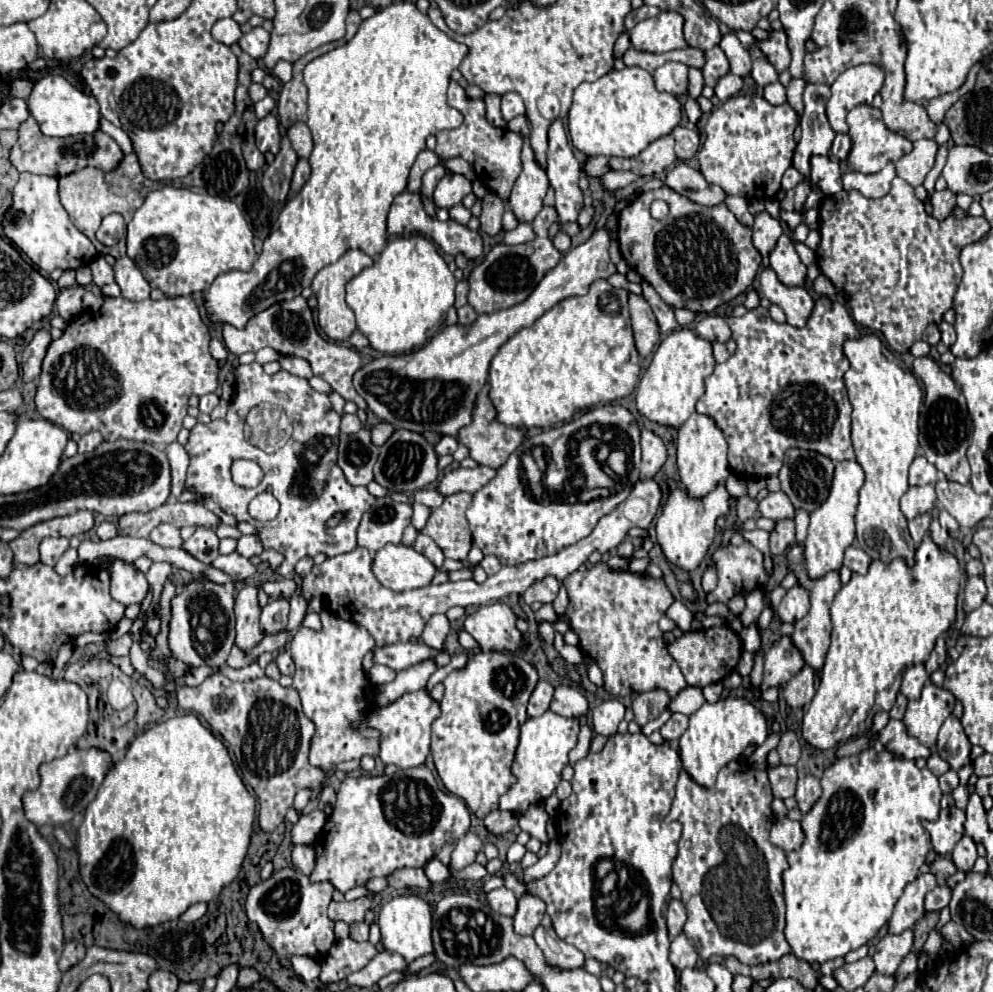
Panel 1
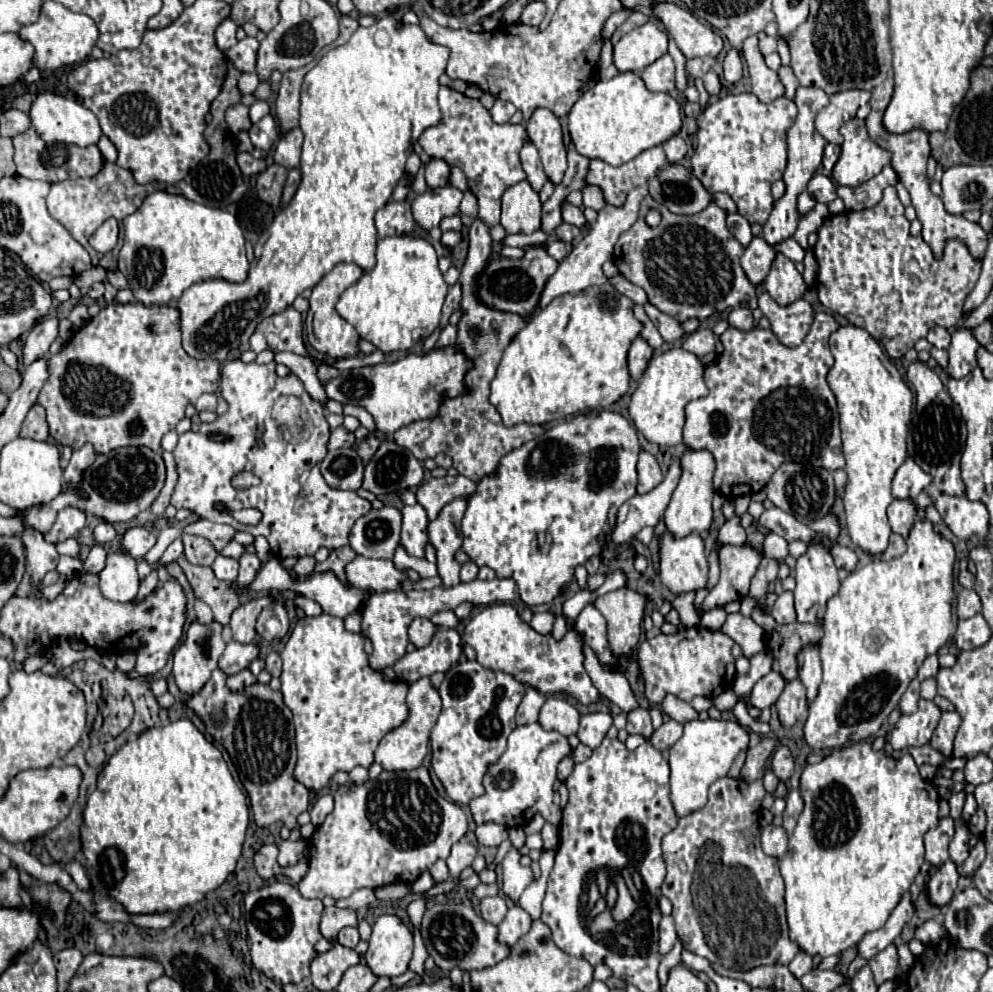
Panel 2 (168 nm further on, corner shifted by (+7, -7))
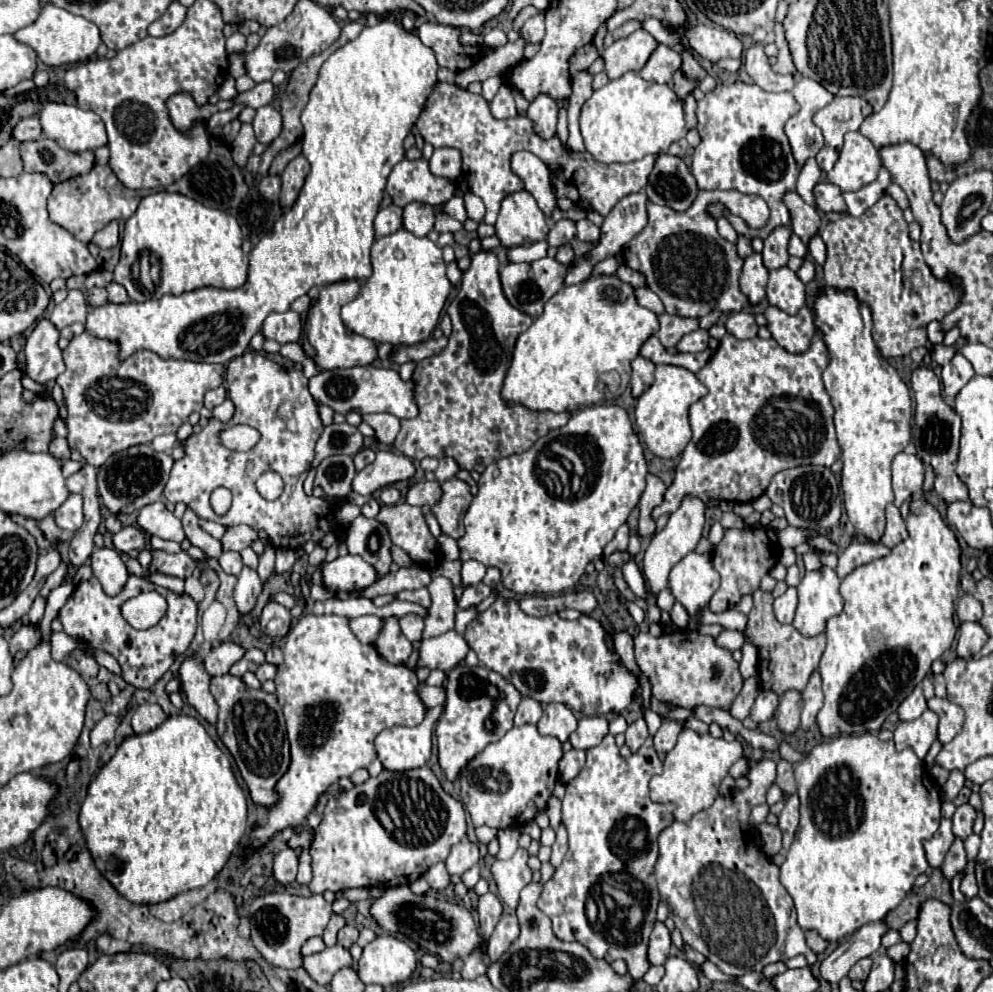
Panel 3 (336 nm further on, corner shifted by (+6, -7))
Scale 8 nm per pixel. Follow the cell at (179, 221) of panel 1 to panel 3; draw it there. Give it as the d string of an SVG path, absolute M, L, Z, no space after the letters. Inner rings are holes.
M151 193L141 199L135 215L125 223L121 259L115 267L115 281L123 285L129 293L131 301L149 301L159 299L167 293L181 295L185 291L193 291L199 287L225 287L237 289L247 281L249 259L241 251L241 227L233 215L197 203L191 197L181 193Z

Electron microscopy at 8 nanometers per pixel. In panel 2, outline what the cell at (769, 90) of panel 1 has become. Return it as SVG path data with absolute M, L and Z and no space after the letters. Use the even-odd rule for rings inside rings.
M748 37L742 47L742 55L746 59L746 65L750 69L750 81L752 91L762 103L770 103L784 95L784 85L778 79L778 73L768 69L764 63L764 57L758 49L758 37Z

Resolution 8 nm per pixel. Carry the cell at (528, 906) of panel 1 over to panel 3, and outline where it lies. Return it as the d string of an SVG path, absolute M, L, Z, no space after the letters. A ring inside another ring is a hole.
M503 915L489 937L489 957L491 961L499 959L507 951L507 947L519 937L519 921L517 915Z

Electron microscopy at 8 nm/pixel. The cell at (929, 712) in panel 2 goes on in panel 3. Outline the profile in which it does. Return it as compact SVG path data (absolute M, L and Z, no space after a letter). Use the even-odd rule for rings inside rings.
M925 709L921 717L913 721L901 721L897 729L893 731L895 735L895 747L899 751L903 749L913 749L919 759L923 759L931 747L931 743L937 739L937 721L939 717L931 711Z

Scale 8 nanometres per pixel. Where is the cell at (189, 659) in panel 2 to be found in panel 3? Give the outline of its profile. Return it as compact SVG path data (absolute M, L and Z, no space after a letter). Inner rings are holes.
M191 655L185 657L181 667L179 667L179 679L181 679L181 689L187 697L187 701L197 709L201 717L205 717L209 723L215 725L217 721L217 705L209 693L209 673L205 671L203 659Z

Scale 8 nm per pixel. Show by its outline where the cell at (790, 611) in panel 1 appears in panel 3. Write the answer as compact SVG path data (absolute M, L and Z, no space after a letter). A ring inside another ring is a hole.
M789 587L781 597L775 599L775 617L781 623L793 623L793 615L795 615L795 607L797 607L797 591L795 587Z

